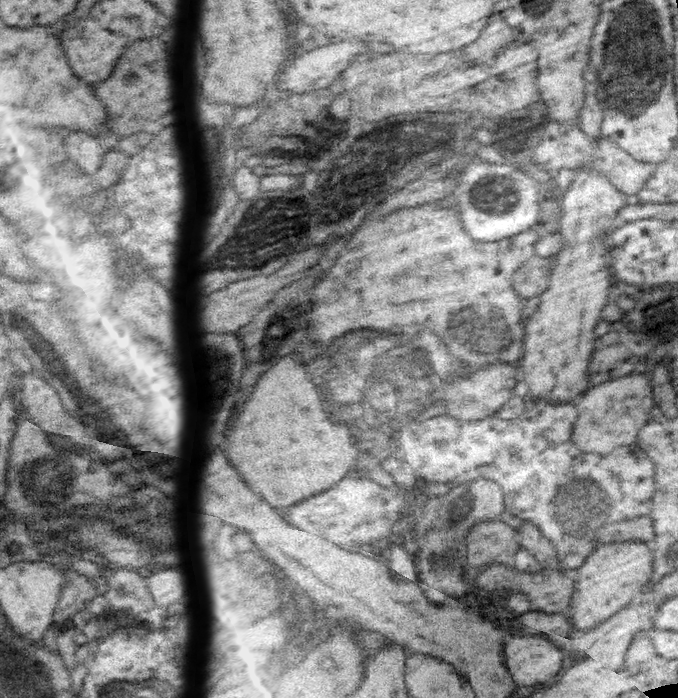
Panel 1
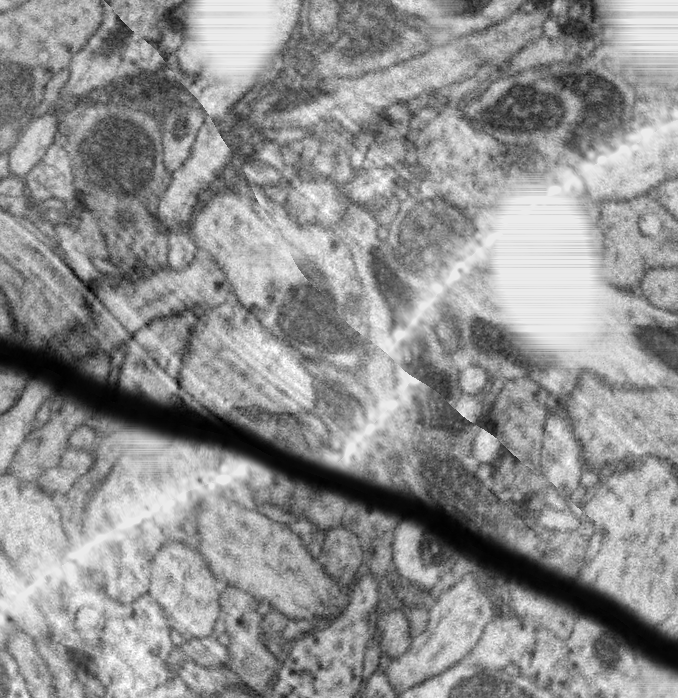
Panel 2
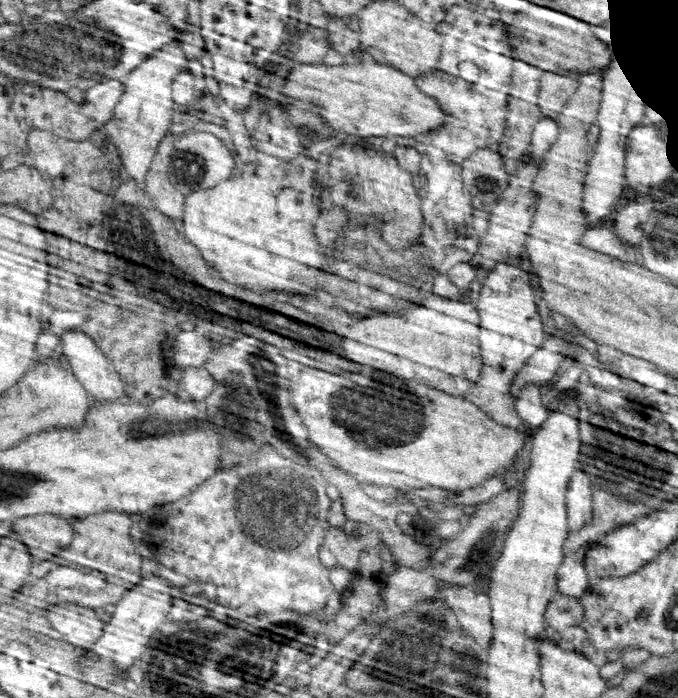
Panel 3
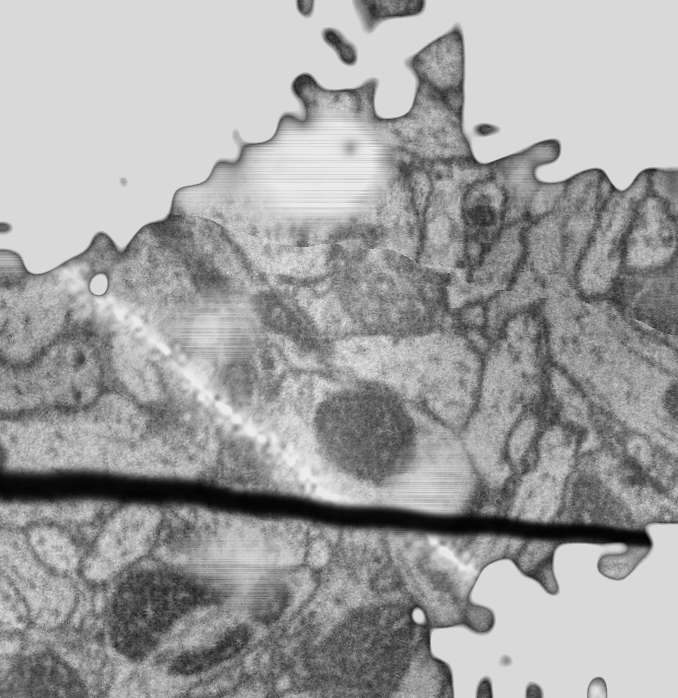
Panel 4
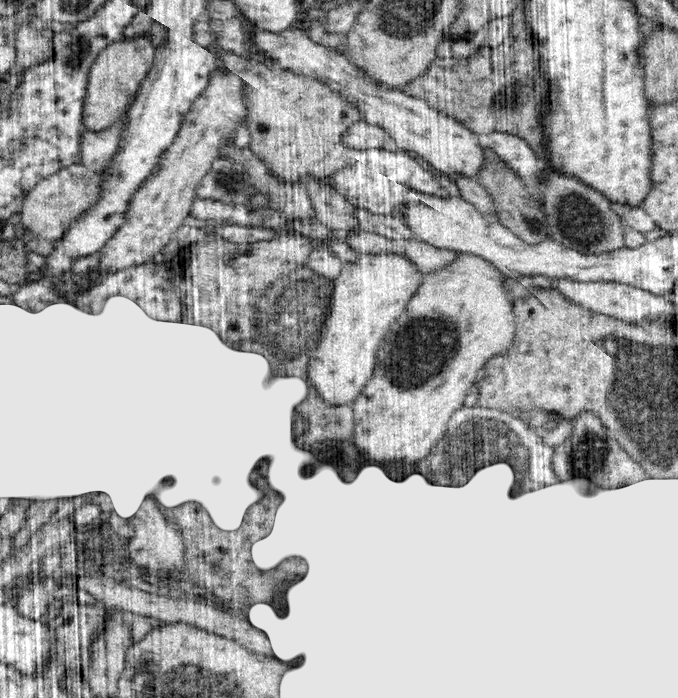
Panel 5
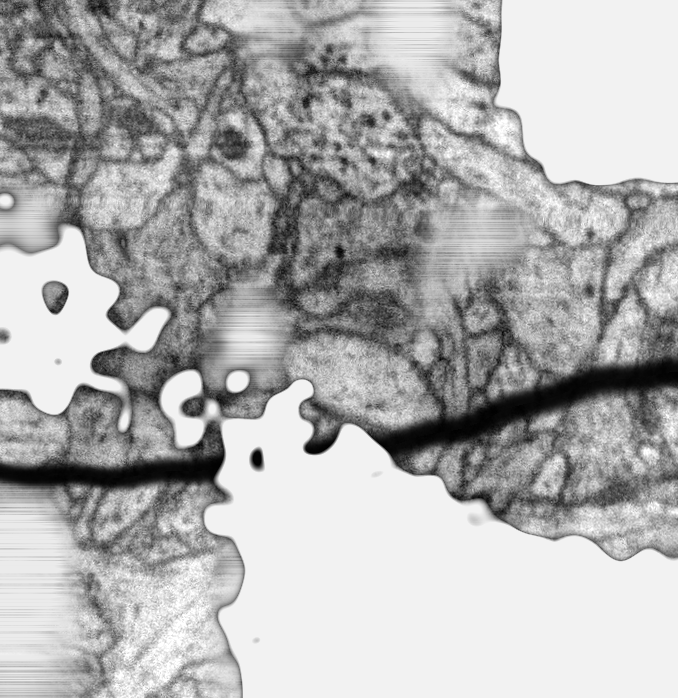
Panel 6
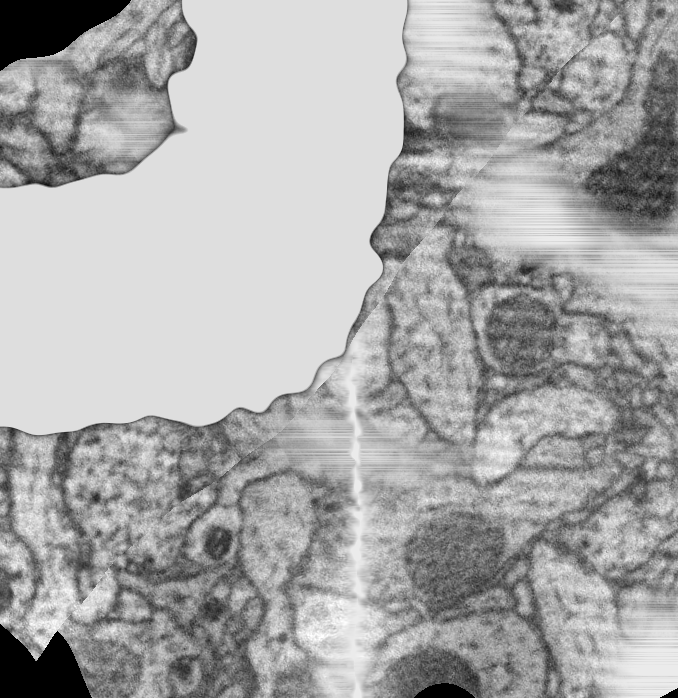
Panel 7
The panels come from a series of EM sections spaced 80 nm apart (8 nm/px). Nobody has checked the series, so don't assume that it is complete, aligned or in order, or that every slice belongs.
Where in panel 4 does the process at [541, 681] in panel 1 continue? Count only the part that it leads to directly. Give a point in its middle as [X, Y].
[653, 243]

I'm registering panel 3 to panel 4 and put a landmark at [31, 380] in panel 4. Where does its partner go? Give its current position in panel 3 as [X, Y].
[10, 415]

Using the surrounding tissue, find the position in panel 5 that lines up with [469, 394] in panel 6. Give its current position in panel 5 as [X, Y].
[373, 234]

